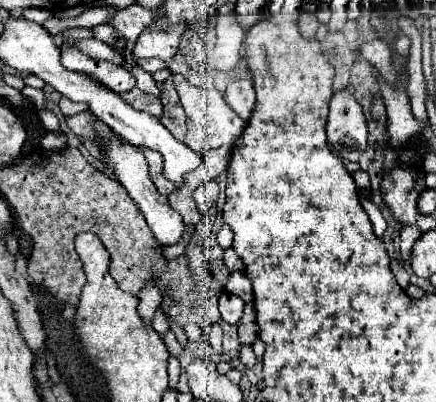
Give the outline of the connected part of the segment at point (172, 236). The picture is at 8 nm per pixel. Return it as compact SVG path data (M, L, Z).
M102 122L96 124L96 130L104 138L104 142L102 142L102 154L104 154L106 162L108 162L108 168L114 170L114 174L118 176L118 180L122 182L122 186L128 190L130 198L144 212L146 222L148 222L150 230L154 232L154 238L162 246L178 244L182 240L182 236L184 236L184 220L180 218L180 214L176 210L172 210L168 198L162 196L162 194L158 194L156 186L152 184L152 180L148 176L148 164L146 164L146 158L142 156L142 152L136 146L128 144L128 142L120 142L120 138L116 134L112 134L112 130L108 130L108 126L104 126Z

